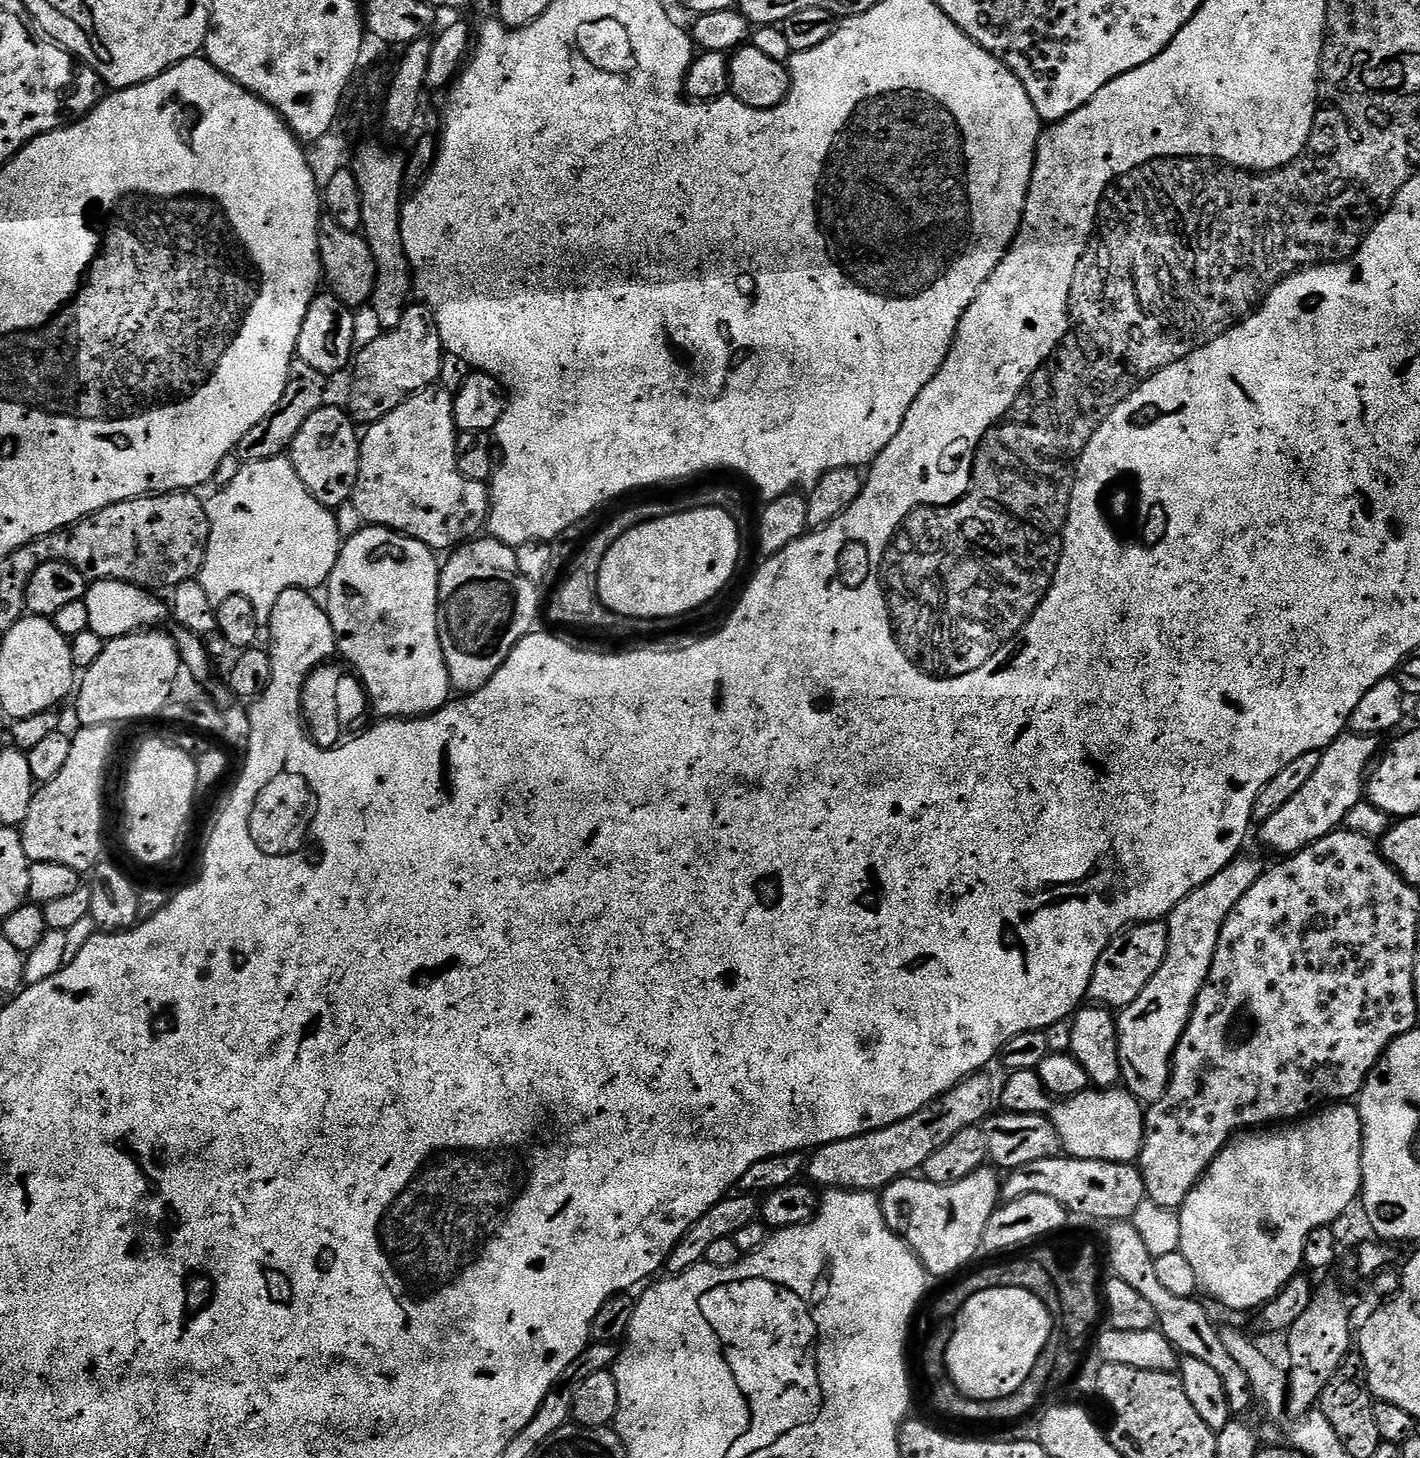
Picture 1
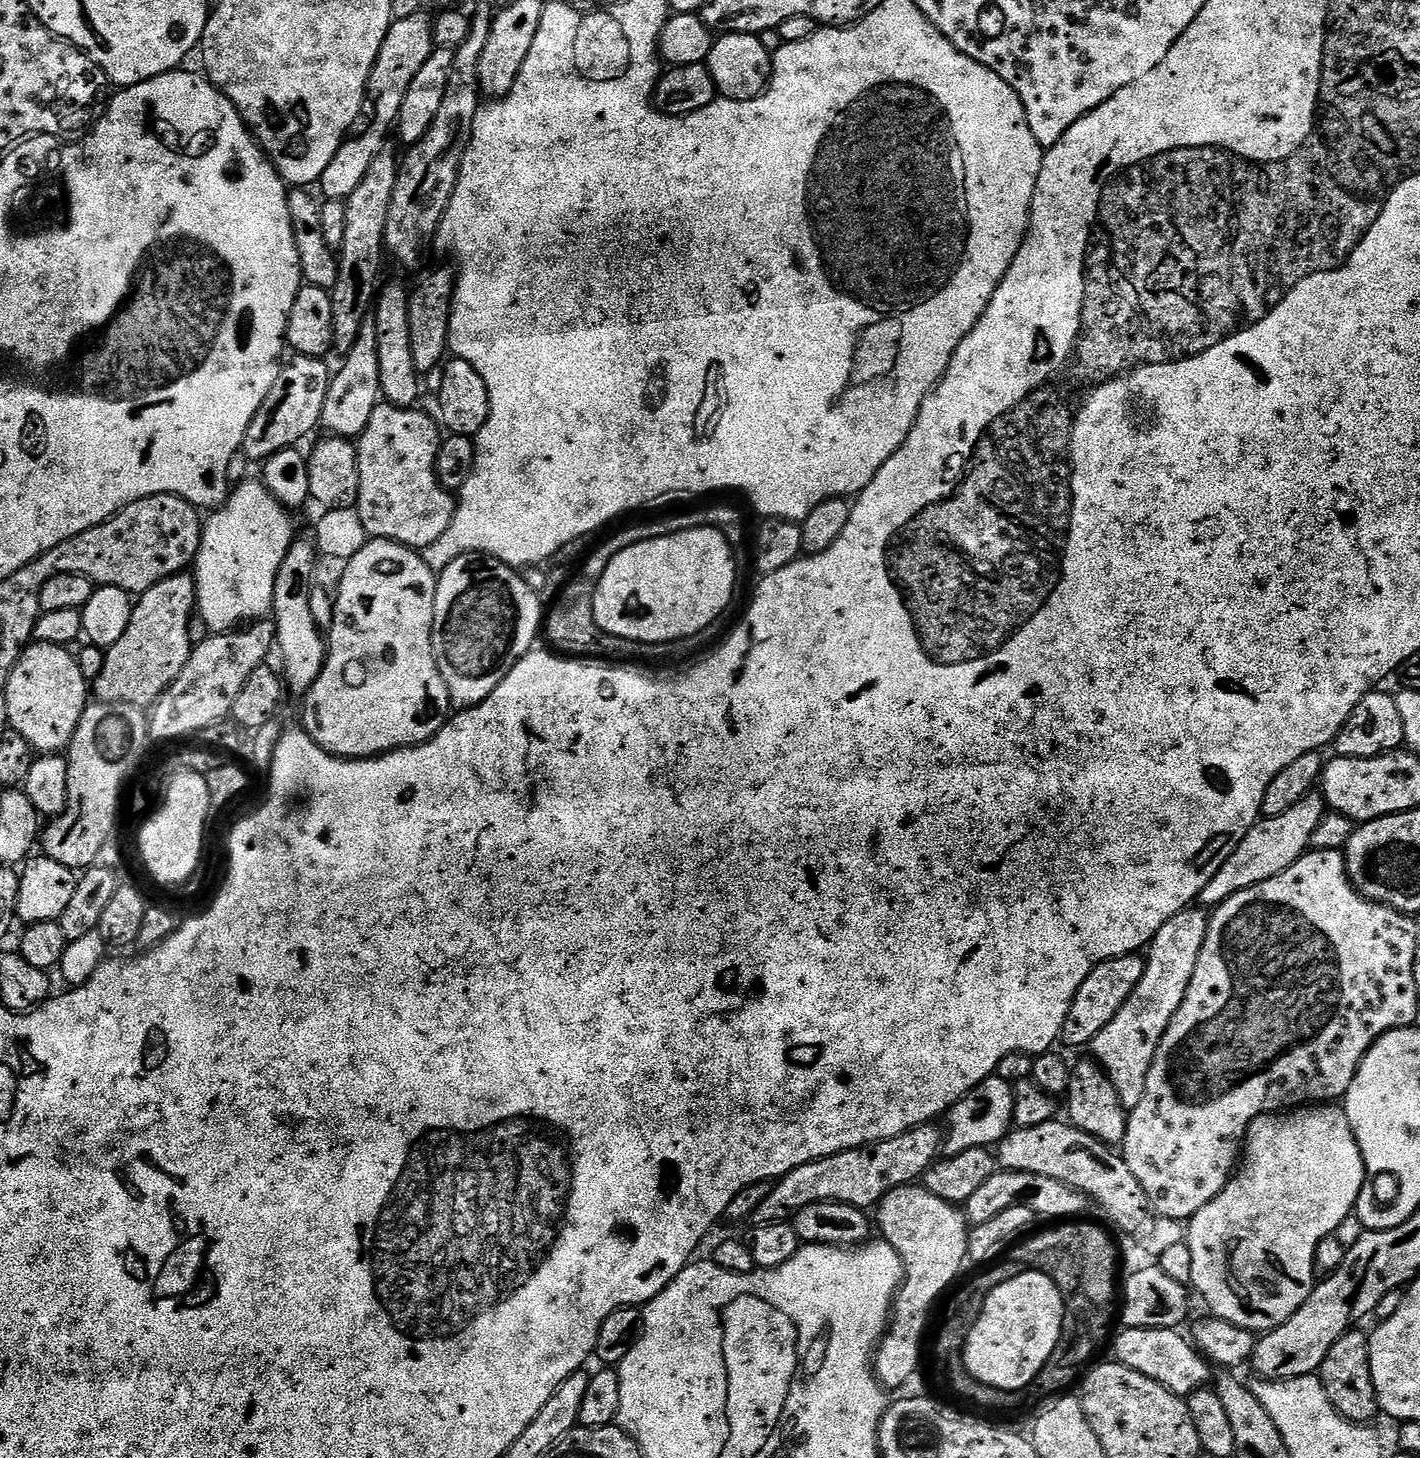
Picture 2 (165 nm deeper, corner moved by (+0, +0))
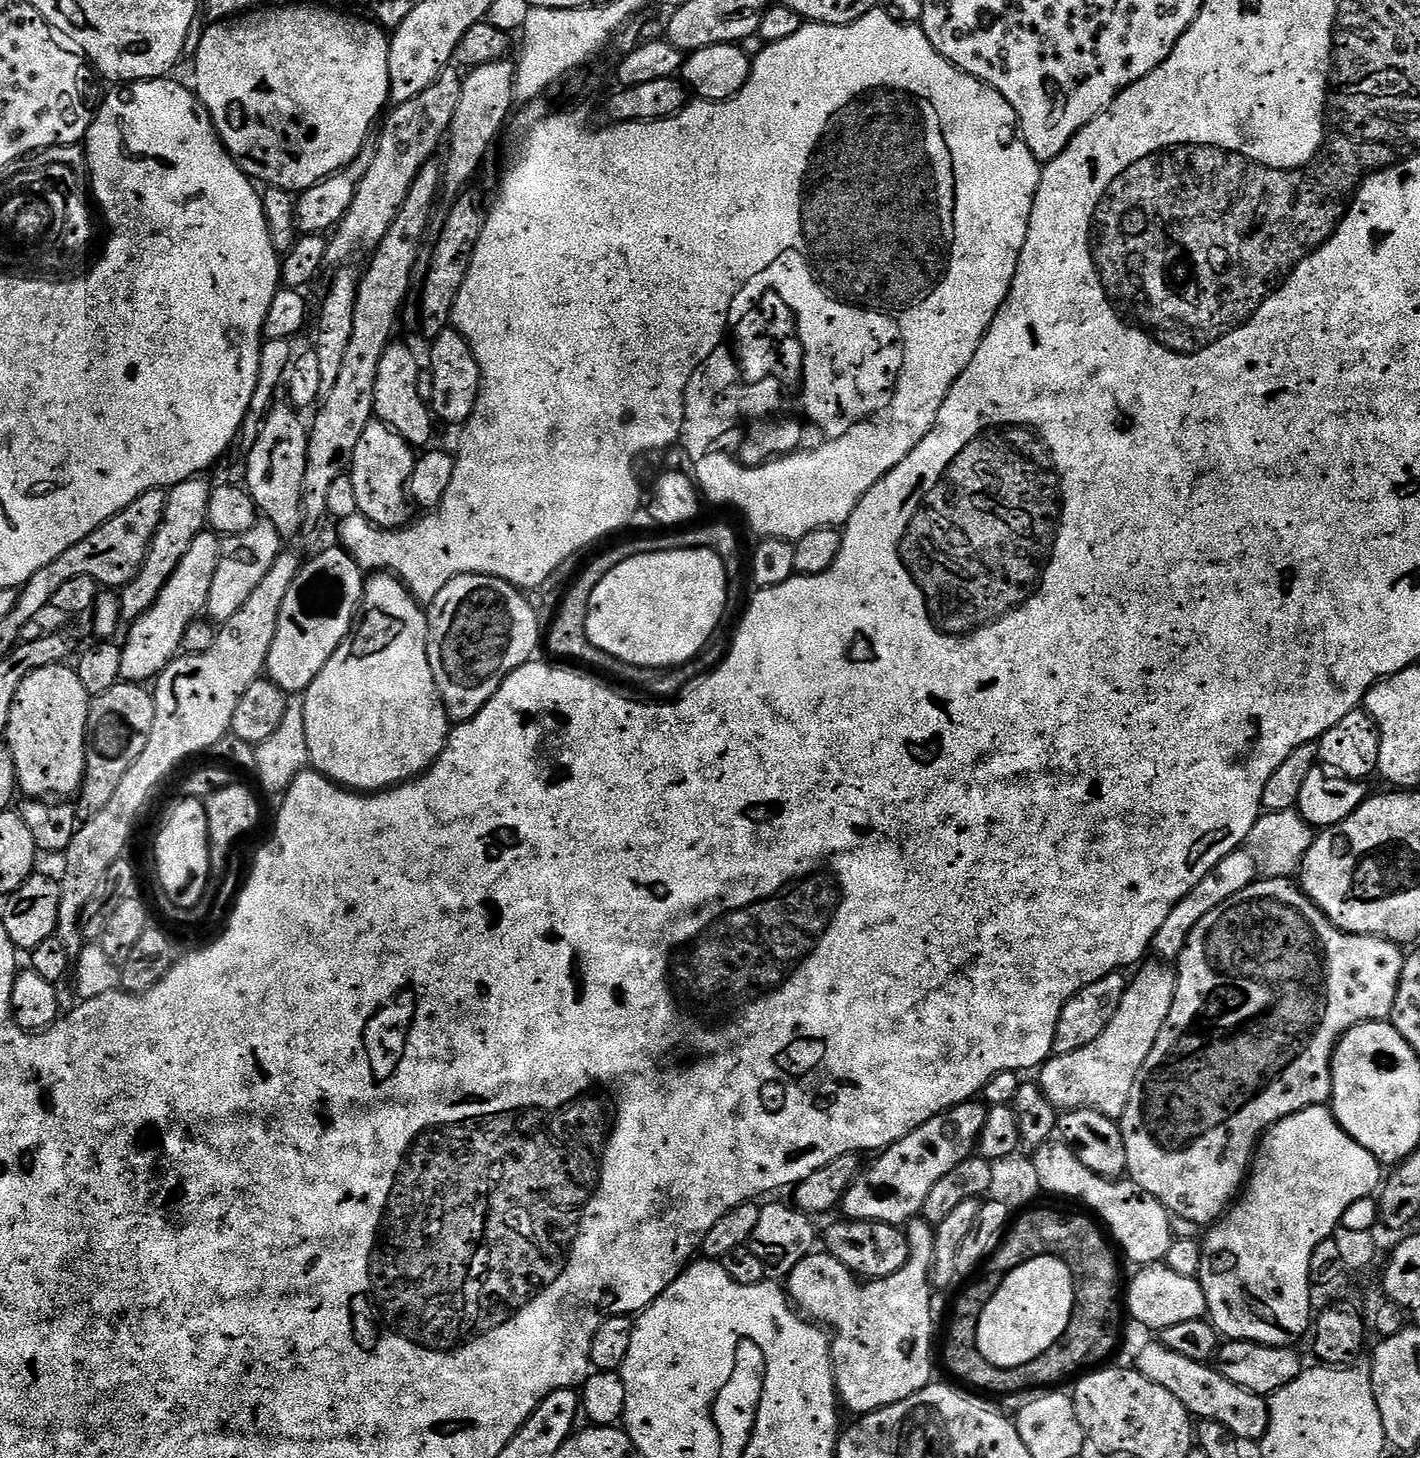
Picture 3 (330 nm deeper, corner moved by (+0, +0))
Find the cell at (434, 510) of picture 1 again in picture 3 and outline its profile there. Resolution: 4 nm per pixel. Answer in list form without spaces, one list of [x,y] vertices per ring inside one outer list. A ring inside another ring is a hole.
[[[375,418],[368,423],[366,430],[362,430],[362,438],[358,438],[350,469],[354,494],[358,497],[359,515],[385,530],[402,528],[409,523],[410,497],[407,486],[416,457],[412,445],[406,443],[390,425]]]

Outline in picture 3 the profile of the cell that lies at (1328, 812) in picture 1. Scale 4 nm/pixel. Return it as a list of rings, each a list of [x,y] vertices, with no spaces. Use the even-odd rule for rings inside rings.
[[[1237,850],[1231,852],[1226,858],[1222,858],[1222,862],[1216,865],[1216,870],[1206,874],[1206,878],[1202,878],[1202,882],[1198,882],[1198,886],[1194,886],[1194,890],[1190,890],[1186,894],[1186,898],[1182,898],[1182,902],[1178,902],[1178,906],[1174,906],[1174,910],[1170,910],[1166,922],[1162,922],[1158,934],[1152,939],[1151,951],[1157,952],[1160,955],[1157,957],[1161,961],[1179,961],[1194,926],[1198,926],[1198,922],[1202,922],[1202,918],[1206,918],[1206,914],[1210,914],[1210,910],[1218,910],[1218,906],[1222,906],[1222,902],[1234,898],[1234,894],[1246,890],[1246,886],[1256,883],[1257,879],[1258,861],[1251,851]]]

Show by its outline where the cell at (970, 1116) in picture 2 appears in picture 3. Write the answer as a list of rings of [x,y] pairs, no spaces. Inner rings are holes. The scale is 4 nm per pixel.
[[[970,1099],[965,1104],[939,1112],[930,1118],[930,1122],[922,1122],[918,1130],[906,1134],[906,1138],[883,1149],[873,1159],[877,1160],[869,1168],[867,1165],[848,1187],[842,1201],[843,1215],[849,1220],[897,1226],[917,1219],[923,1213],[926,1197],[930,1195],[930,1190],[934,1190],[935,1184],[977,1151],[988,1114],[989,1109],[983,1103]]]

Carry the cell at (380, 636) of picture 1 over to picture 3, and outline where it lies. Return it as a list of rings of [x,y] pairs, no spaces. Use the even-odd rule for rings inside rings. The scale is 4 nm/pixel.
[[[380,570],[367,577],[364,586],[363,612],[355,625],[354,631],[347,640],[338,646],[338,650],[322,666],[318,678],[310,682],[304,697],[304,717],[306,718],[306,746],[308,747],[308,759],[311,767],[335,784],[349,790],[355,790],[361,794],[382,792],[385,788],[395,788],[397,784],[403,784],[406,780],[414,780],[428,771],[428,767],[442,754],[442,750],[448,741],[450,721],[448,712],[444,709],[444,703],[440,697],[438,686],[434,682],[434,674],[430,670],[430,658],[428,657],[428,617],[420,601],[412,597],[412,592],[404,581],[398,576],[393,576],[387,571]]]

